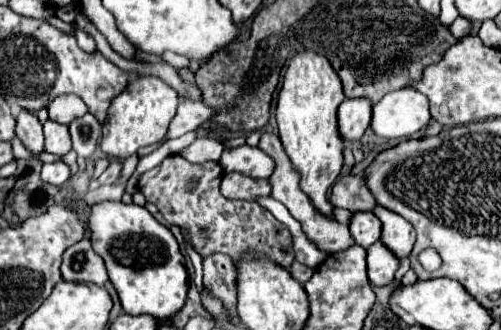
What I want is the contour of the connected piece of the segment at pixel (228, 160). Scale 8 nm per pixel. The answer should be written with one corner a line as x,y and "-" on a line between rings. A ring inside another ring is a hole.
250,145
234,149
226,147
220,157
220,165
224,171
238,171
252,179
268,179
274,171
272,157
268,157
260,147

